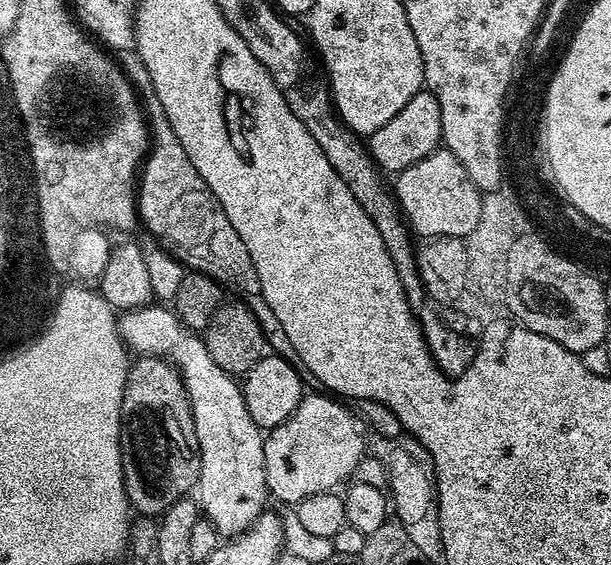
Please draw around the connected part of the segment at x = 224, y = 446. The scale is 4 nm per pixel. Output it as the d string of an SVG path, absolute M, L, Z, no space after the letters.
M148 304L139 310L128 310L118 319L117 325L124 343L136 355L164 359L170 362L183 377L193 412L195 444L199 447L198 508L202 517L213 524L213 528L220 536L246 534L247 529L256 522L260 514L264 513L266 506L263 505L269 502L269 495L265 480L265 448L263 447L265 434L259 429L253 416L249 416L249 408L245 408L240 383L213 362L204 339L196 331L190 330L175 314L174 309L166 305Z

